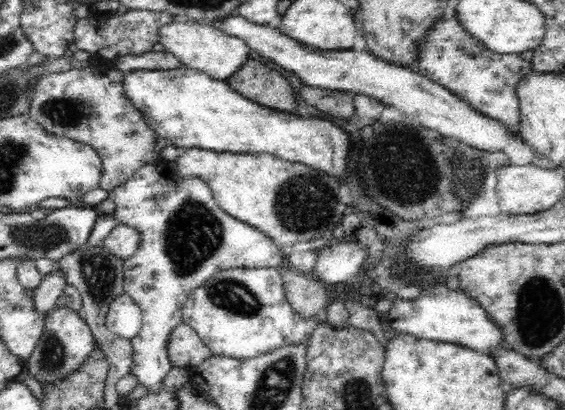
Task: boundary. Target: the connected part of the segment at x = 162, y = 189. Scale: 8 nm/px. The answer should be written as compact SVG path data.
M156 161L144 163L126 184L112 189L108 196L115 204L112 215L117 224L125 224L140 233L140 244L136 252L123 262L124 291L135 300L143 313L143 325L131 341L133 356L130 372L136 376L138 383L144 385L147 392L161 391L165 389L162 380L173 367L168 355L170 336L176 326L183 323L183 307L192 292L222 269L278 268L284 260L284 250L266 233L230 216L220 208L214 200L208 181L203 177L162 174L156 170Z

